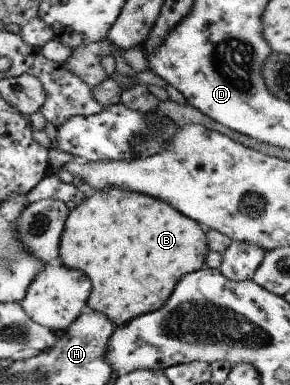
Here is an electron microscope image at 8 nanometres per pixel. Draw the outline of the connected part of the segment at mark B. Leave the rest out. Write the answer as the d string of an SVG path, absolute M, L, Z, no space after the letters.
M106 187L104 191L87 194L70 211L58 251L58 256L66 267L78 269L88 275L92 285L87 303L90 309L104 313L115 327L120 327L139 315L160 309L184 275L206 267L206 256L211 250L206 229L197 221L181 214L175 207L144 193Z

